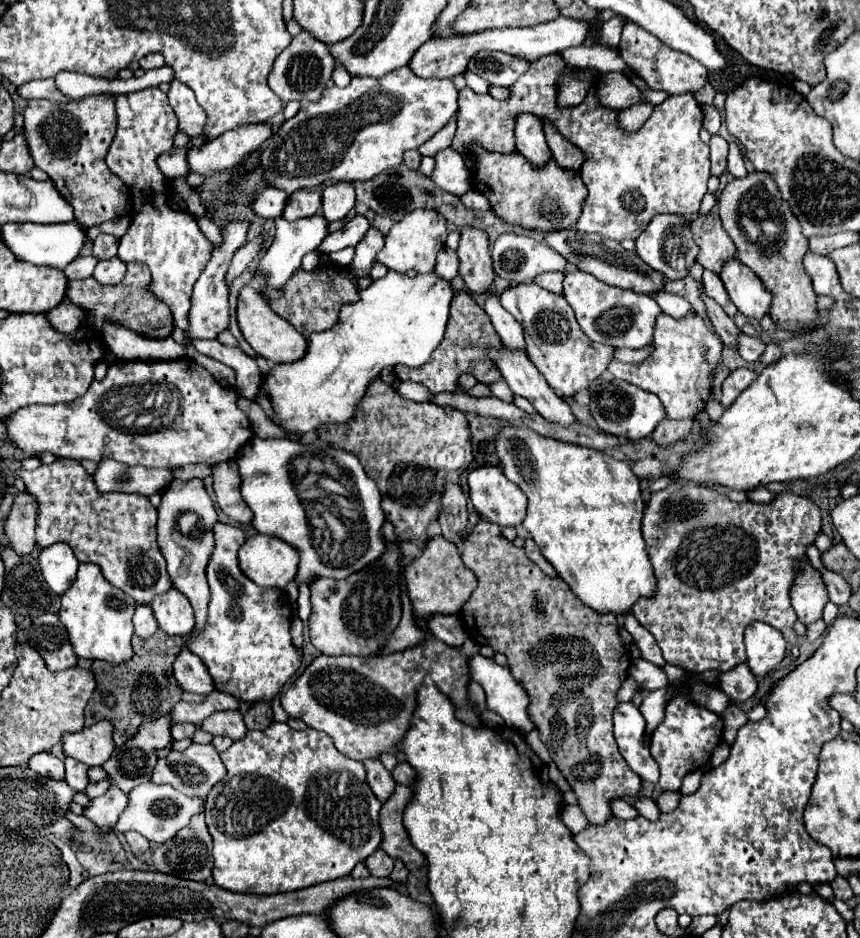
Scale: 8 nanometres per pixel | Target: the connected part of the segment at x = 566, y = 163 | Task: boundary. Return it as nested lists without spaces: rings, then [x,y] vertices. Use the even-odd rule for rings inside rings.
[[[544,124],[544,134],[546,134],[548,146],[550,146],[552,154],[554,154],[556,164],[558,164],[562,170],[578,170],[580,164],[584,162],[582,150],[578,150],[574,144],[570,144],[570,142],[564,140],[560,134],[556,134],[550,124]]]

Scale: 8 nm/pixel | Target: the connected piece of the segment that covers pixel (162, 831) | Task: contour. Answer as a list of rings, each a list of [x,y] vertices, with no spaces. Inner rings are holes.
[[[144,782],[144,784],[136,786],[130,792],[130,802],[128,802],[126,810],[120,814],[118,822],[112,826],[112,832],[136,830],[142,836],[146,836],[150,842],[162,844],[166,840],[172,840],[184,826],[188,826],[190,818],[194,814],[202,812],[202,806],[204,806],[202,798],[198,798],[198,796],[184,796],[182,792],[172,788],[170,784],[158,786],[154,782]]]

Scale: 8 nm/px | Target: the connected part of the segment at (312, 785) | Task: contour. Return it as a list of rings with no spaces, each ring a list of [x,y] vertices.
[[[272,722],[266,730],[260,730],[260,732],[258,730],[248,730],[244,740],[234,742],[220,756],[222,756],[222,762],[224,762],[228,774],[210,790],[210,794],[206,796],[206,806],[204,806],[206,824],[208,824],[210,836],[214,840],[212,878],[214,878],[216,886],[220,886],[224,890],[230,890],[230,892],[238,892],[238,894],[260,894],[260,896],[280,894],[280,892],[294,892],[294,890],[302,890],[302,888],[308,888],[308,886],[314,886],[314,884],[320,884],[320,882],[326,882],[326,880],[336,880],[336,878],[348,876],[358,862],[366,860],[374,850],[378,850],[378,846],[382,842],[382,830],[380,830],[380,824],[378,824],[378,812],[380,812],[382,804],[380,804],[380,800],[376,800],[374,792],[368,788],[364,764],[340,754],[336,750],[332,738],[326,736],[324,732],[318,732],[318,730],[312,730],[312,728],[292,730],[284,722]]]

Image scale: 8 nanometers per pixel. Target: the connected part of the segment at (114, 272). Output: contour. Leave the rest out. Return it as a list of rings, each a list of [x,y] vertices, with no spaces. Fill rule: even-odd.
[[[110,258],[98,262],[92,278],[98,280],[98,284],[118,284],[126,272],[126,264],[120,258]]]

